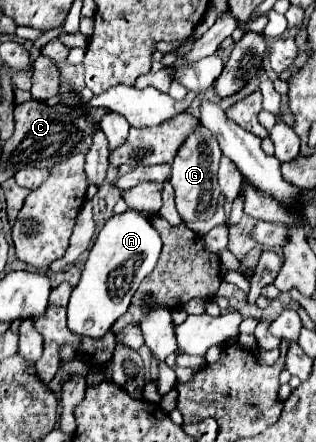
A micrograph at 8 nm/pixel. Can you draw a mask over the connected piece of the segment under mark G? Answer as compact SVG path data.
M198 123L198 129L194 129L194 133L190 133L190 137L182 143L172 163L170 183L176 191L176 209L182 221L198 221L198 219L206 221L216 213L218 197L220 197L220 189L216 181L220 157L222 157L222 151L218 147L216 137L202 123Z

